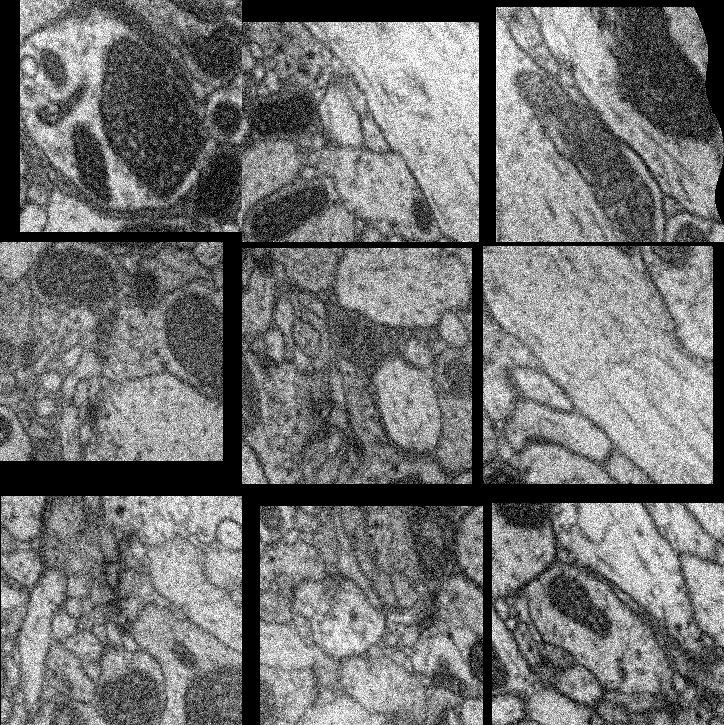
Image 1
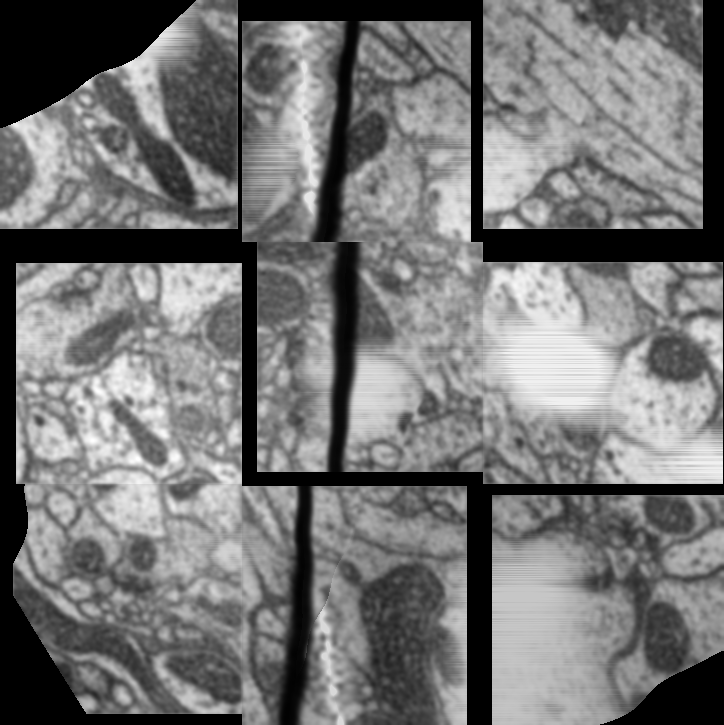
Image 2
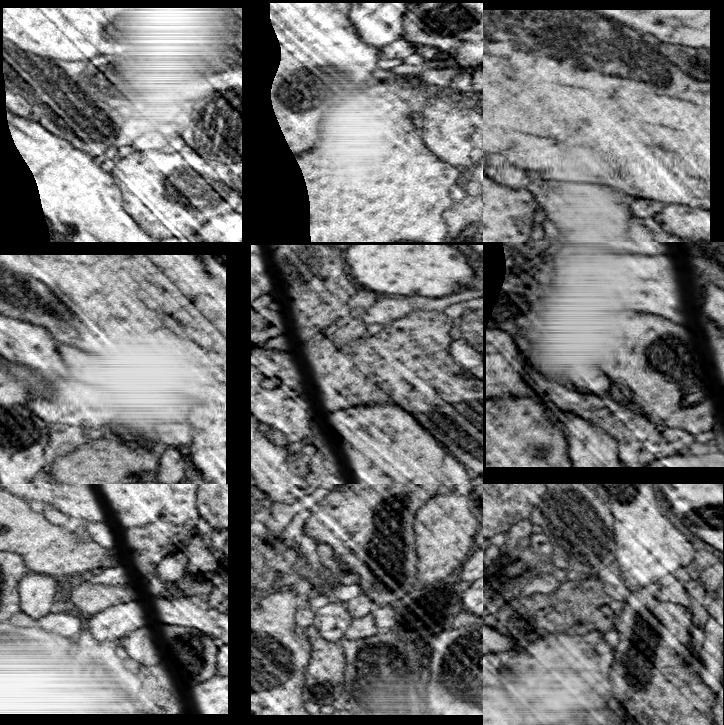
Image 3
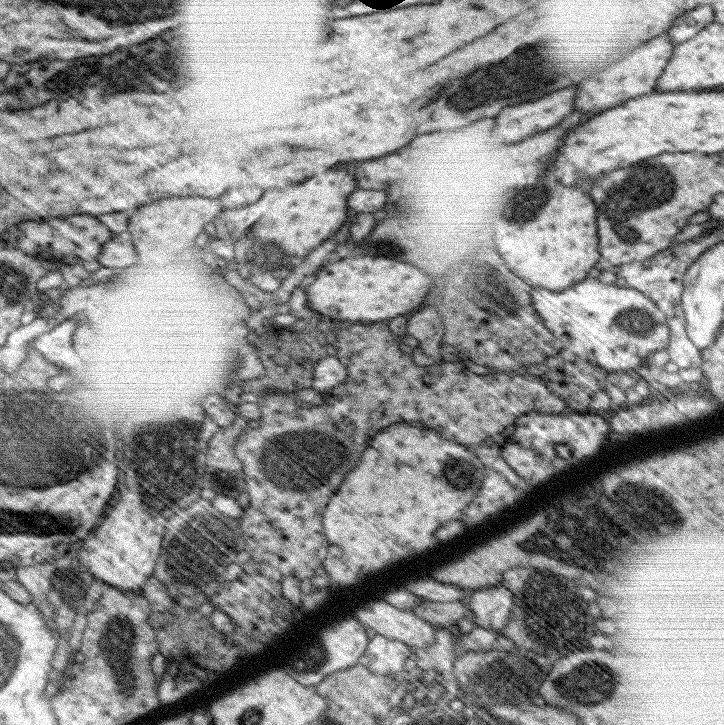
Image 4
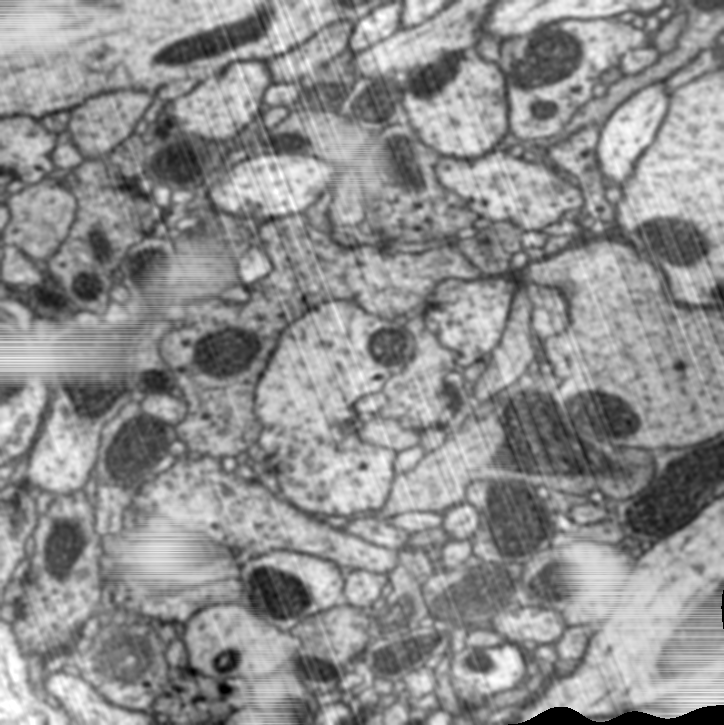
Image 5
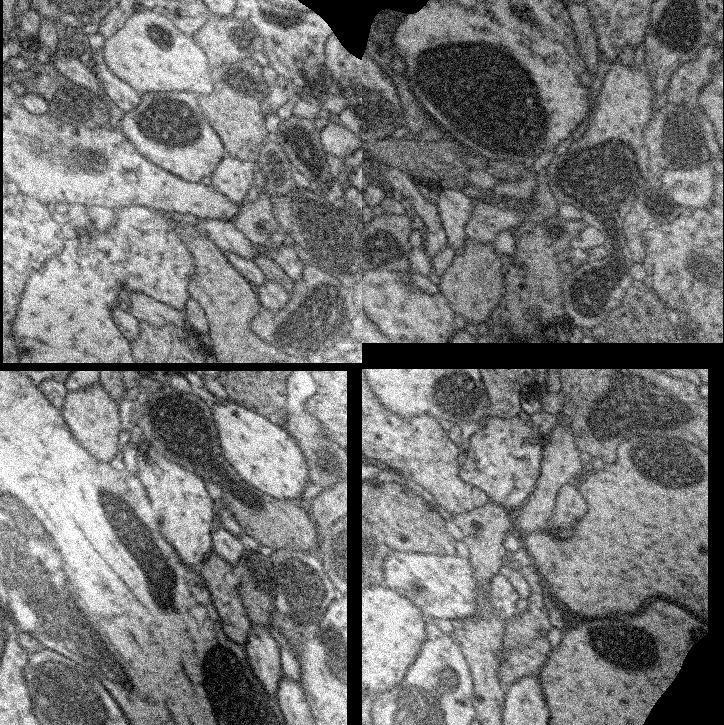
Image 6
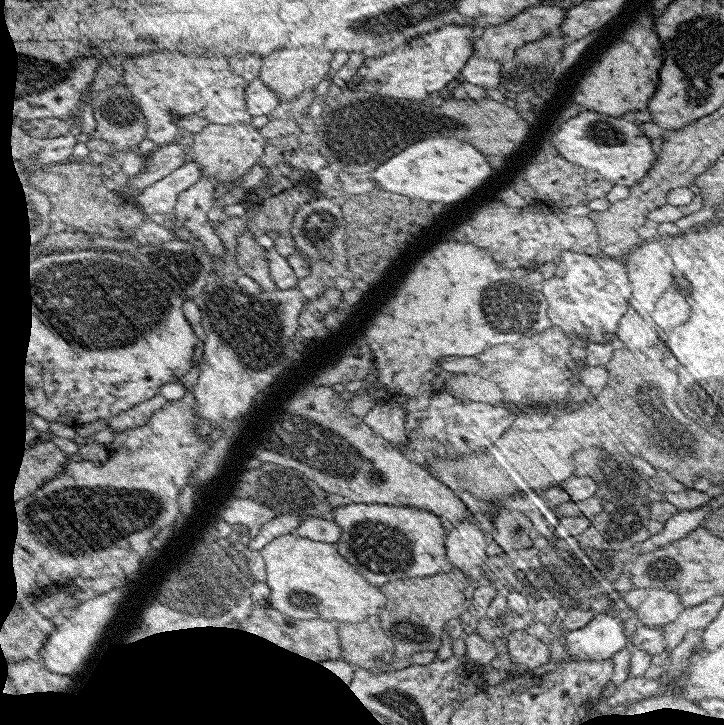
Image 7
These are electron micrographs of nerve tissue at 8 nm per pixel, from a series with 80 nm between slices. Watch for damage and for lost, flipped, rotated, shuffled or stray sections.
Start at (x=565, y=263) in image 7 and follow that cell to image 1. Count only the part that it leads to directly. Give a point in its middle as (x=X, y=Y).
(x=343, y=623)

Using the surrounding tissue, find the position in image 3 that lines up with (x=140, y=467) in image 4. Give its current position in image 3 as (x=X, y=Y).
(x=411, y=683)

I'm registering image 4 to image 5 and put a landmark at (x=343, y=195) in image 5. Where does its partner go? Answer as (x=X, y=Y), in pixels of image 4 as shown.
(x=427, y=308)

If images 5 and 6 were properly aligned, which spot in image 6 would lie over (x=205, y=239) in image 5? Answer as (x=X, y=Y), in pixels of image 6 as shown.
(x=246, y=376)

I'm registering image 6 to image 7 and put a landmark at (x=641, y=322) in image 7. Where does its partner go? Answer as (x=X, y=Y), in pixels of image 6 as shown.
(x=555, y=472)

